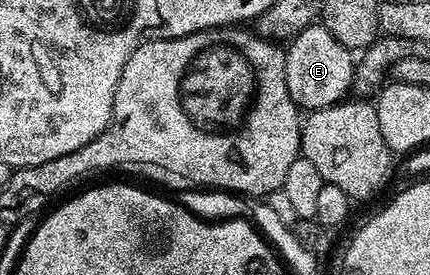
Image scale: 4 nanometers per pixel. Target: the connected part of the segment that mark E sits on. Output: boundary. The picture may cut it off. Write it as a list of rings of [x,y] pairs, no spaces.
[[[321,24],[306,26],[298,36],[290,39],[285,50],[285,84],[289,88],[289,96],[303,112],[344,101],[353,86],[355,63],[352,51],[333,40],[333,32]]]

